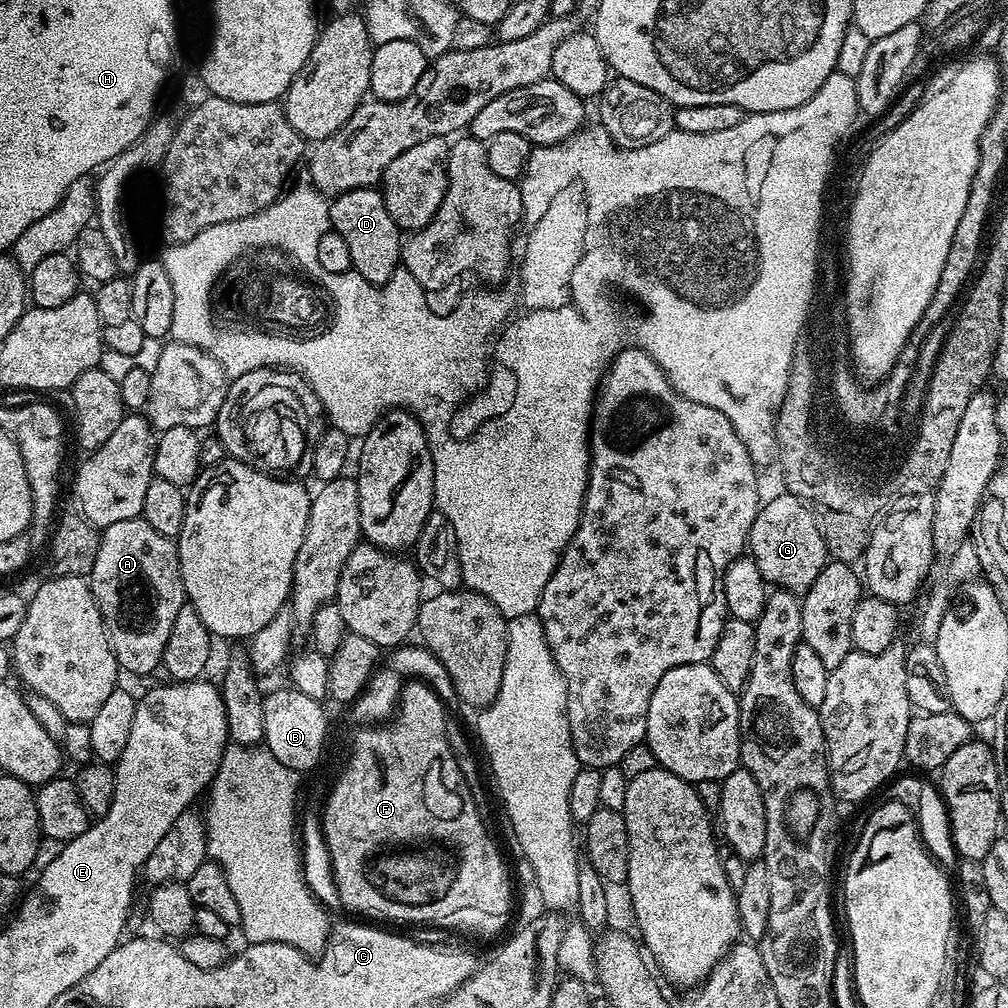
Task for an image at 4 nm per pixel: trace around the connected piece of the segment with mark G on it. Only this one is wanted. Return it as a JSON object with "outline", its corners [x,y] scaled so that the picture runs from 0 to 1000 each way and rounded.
{"outline":[[[779,486],[774,490],[763,496],[761,493],[755,499],[744,522],[741,547],[763,580],[797,589],[808,581],[808,573],[815,569],[817,561],[821,559],[821,544],[807,505]]]}

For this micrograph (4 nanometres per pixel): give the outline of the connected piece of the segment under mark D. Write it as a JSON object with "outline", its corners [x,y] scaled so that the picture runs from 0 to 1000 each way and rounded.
{"outline":[[[372,186],[356,187],[328,195],[323,211],[328,229],[339,232],[343,245],[347,247],[348,269],[355,271],[363,280],[379,283],[392,272],[398,261],[397,243],[399,227],[387,216],[380,193]]]}

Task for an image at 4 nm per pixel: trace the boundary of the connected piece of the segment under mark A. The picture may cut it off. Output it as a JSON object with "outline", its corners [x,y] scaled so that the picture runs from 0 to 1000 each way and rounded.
{"outline":[[[142,514],[113,518],[108,524],[102,525],[89,578],[116,660],[131,671],[147,671],[154,663],[158,664],[165,637],[169,633],[169,624],[173,622],[173,613],[177,613],[177,605],[181,605],[185,598],[175,536],[157,529]]]}

